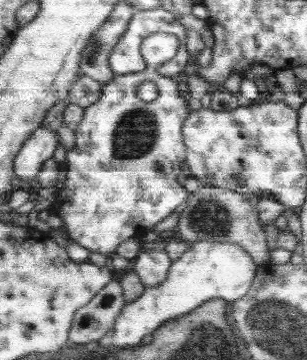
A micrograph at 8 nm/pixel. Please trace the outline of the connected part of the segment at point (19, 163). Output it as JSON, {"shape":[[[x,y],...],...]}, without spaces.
{"shape":[[[45,124],[33,133],[31,140],[25,143],[16,160],[16,179],[33,182],[44,170],[45,163],[55,156],[61,146],[59,134],[55,129],[47,129]]]}

